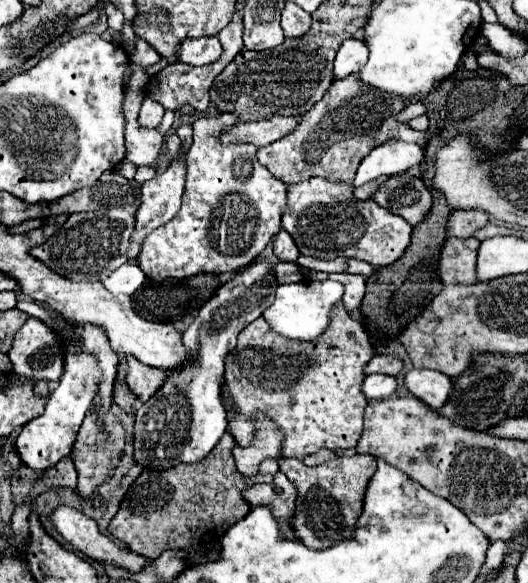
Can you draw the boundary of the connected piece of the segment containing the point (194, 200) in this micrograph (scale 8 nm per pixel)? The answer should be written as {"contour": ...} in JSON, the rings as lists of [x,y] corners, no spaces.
{"contour":[[[229,112],[217,118],[195,120],[193,144],[187,152],[181,150],[181,141],[175,132],[167,136],[167,162],[171,164],[183,158],[187,176],[183,204],[177,216],[153,230],[145,244],[141,244],[137,264],[147,278],[165,280],[189,278],[201,272],[237,272],[251,264],[281,230],[287,186],[257,162],[257,148],[253,144],[221,144],[221,132],[239,122],[241,120]]]}

